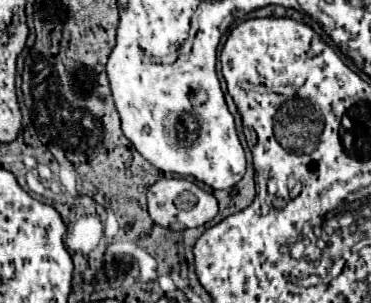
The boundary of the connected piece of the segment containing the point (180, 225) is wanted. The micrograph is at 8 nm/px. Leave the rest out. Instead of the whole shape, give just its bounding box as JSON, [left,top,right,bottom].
[147,177,217,231]

